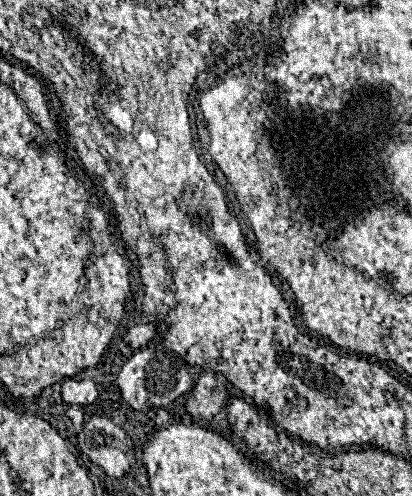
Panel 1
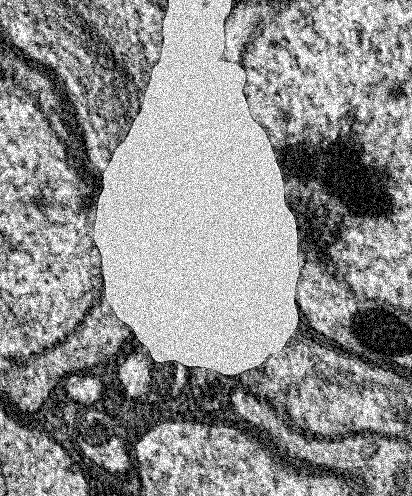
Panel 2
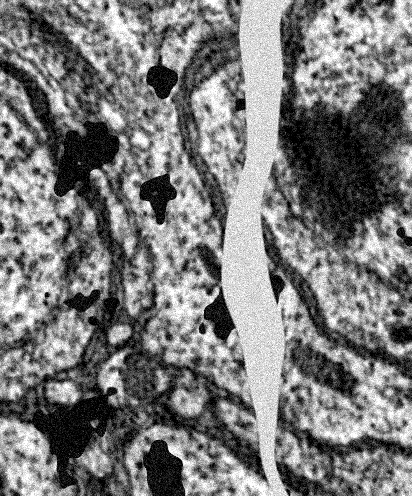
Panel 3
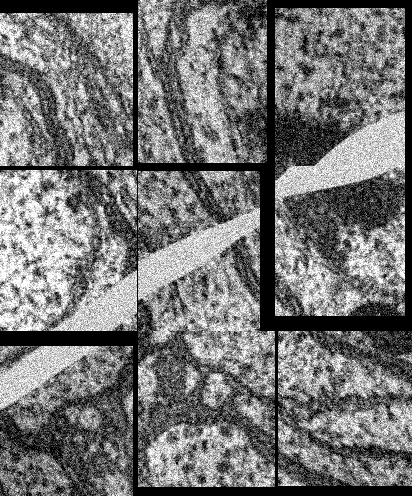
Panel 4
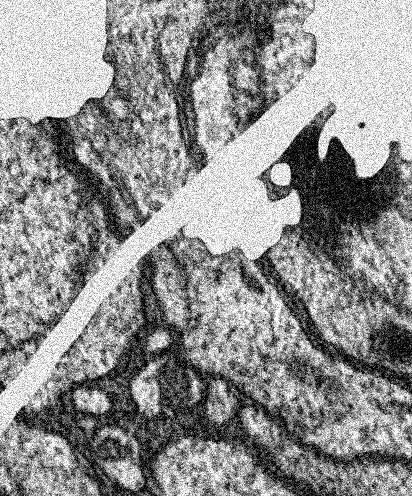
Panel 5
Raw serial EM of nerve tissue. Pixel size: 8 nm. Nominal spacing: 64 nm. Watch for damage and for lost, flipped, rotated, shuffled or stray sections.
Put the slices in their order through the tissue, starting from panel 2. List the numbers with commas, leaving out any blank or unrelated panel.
2, 4, 5, 3, 1

